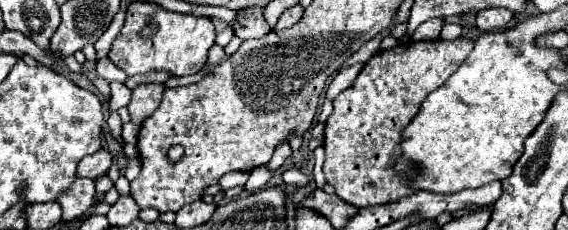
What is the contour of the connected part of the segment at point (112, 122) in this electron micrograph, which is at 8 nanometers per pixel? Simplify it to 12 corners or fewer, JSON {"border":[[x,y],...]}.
{"border":[[108,113],[106,123],[112,136],[124,146],[122,121],[118,113]]}

